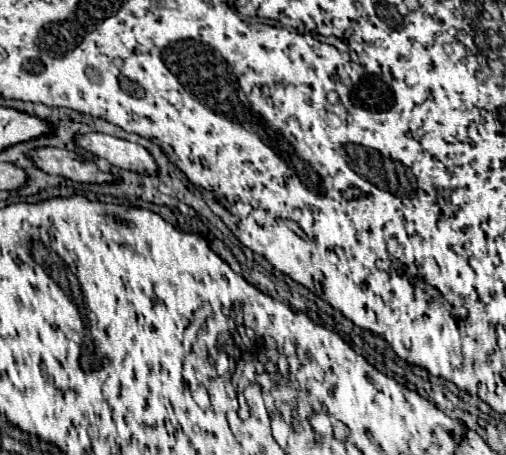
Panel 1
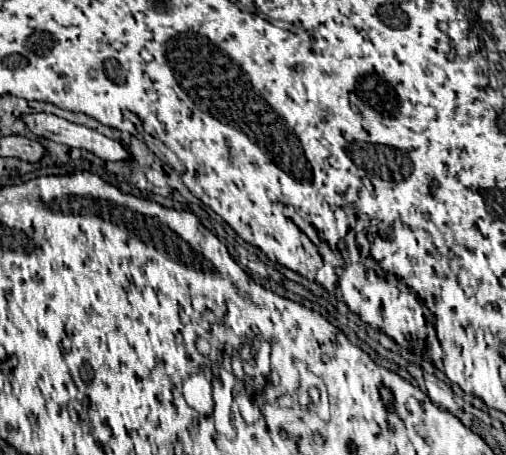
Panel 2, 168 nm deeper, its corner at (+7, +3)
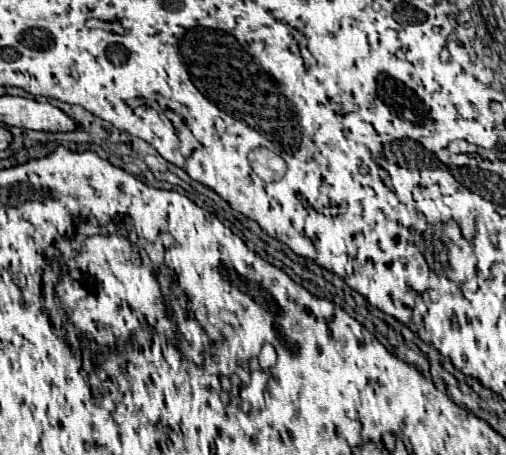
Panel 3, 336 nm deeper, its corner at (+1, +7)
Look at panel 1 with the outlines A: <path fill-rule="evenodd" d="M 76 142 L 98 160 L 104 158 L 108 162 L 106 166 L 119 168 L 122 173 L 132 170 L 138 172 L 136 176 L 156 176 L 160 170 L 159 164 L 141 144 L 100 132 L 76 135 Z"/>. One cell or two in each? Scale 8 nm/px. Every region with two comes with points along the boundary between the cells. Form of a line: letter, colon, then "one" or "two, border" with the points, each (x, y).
A: one

